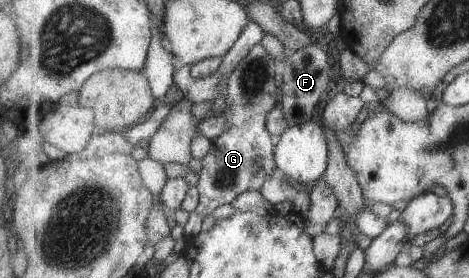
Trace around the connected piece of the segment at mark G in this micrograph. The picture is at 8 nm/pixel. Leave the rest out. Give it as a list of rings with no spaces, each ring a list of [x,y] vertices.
[[[259,44],[230,77],[230,109],[224,113],[230,127],[220,137],[212,140],[212,151],[202,160],[203,167],[199,173],[201,180],[197,185],[201,203],[191,214],[186,226],[186,236],[196,238],[203,231],[204,219],[210,217],[216,209],[226,204],[233,205],[240,195],[260,190],[274,178],[279,139],[268,130],[268,119],[281,98],[282,89],[276,85],[276,59],[263,44]]]

